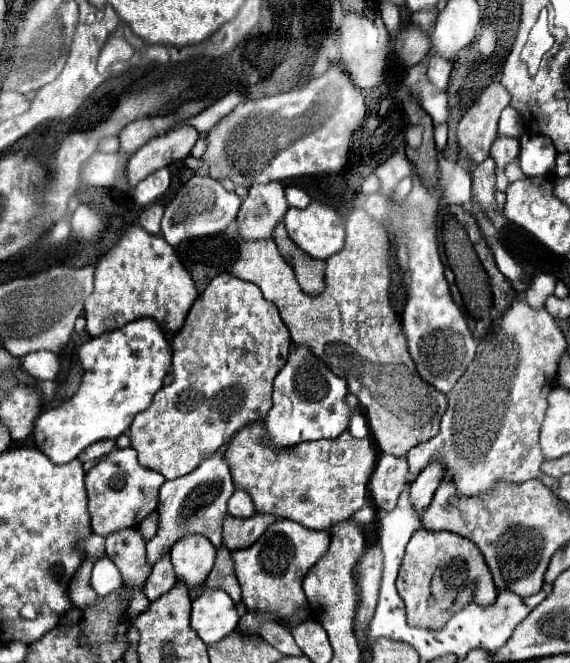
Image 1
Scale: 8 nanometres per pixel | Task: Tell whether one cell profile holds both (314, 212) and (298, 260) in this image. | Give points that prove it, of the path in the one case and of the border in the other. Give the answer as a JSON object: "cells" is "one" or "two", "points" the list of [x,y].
{"cells":"two","points":[[282,222],[295,245],[313,259],[320,260]]}

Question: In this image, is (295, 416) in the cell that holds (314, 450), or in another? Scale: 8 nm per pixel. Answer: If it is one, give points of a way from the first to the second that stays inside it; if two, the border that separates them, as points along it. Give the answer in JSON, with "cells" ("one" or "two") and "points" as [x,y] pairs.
{"cells":"two","points":[[283,450],[285,450],[286,448],[296,447],[298,446],[298,444],[306,443],[309,441],[336,439],[337,437],[339,437]]}

